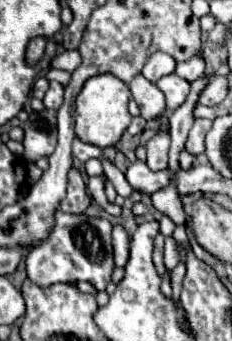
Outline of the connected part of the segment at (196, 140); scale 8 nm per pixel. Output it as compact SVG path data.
M195 119L195 123L193 123L193 127L191 127L191 131L189 131L189 139L187 139L187 151L189 153L193 153L193 155L199 155L199 153L203 153L205 151L205 145L203 145L203 141L205 141L205 135L207 135L207 131L211 129L211 119Z

